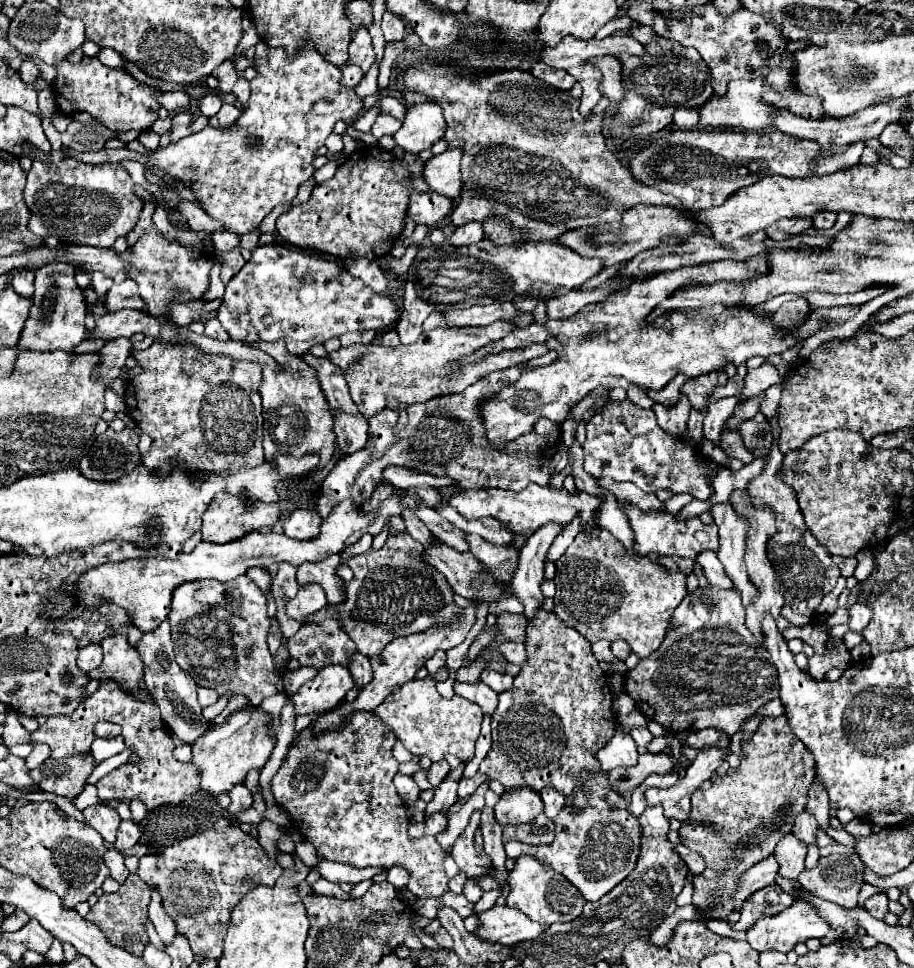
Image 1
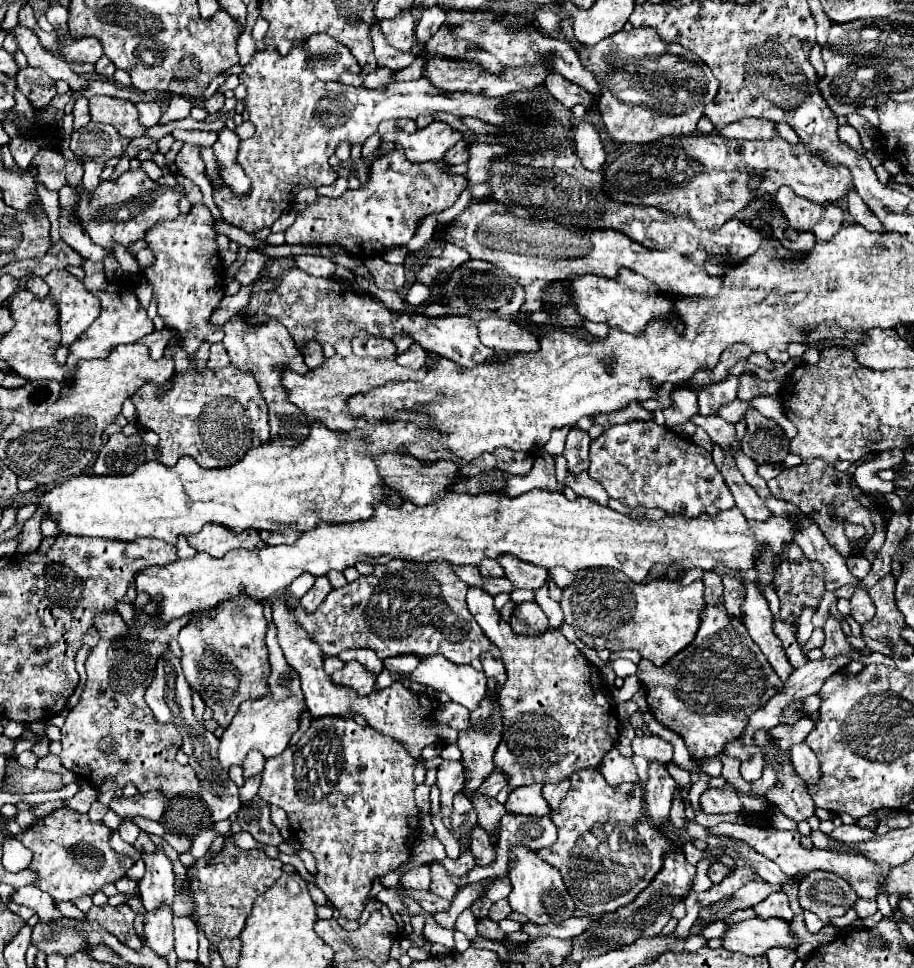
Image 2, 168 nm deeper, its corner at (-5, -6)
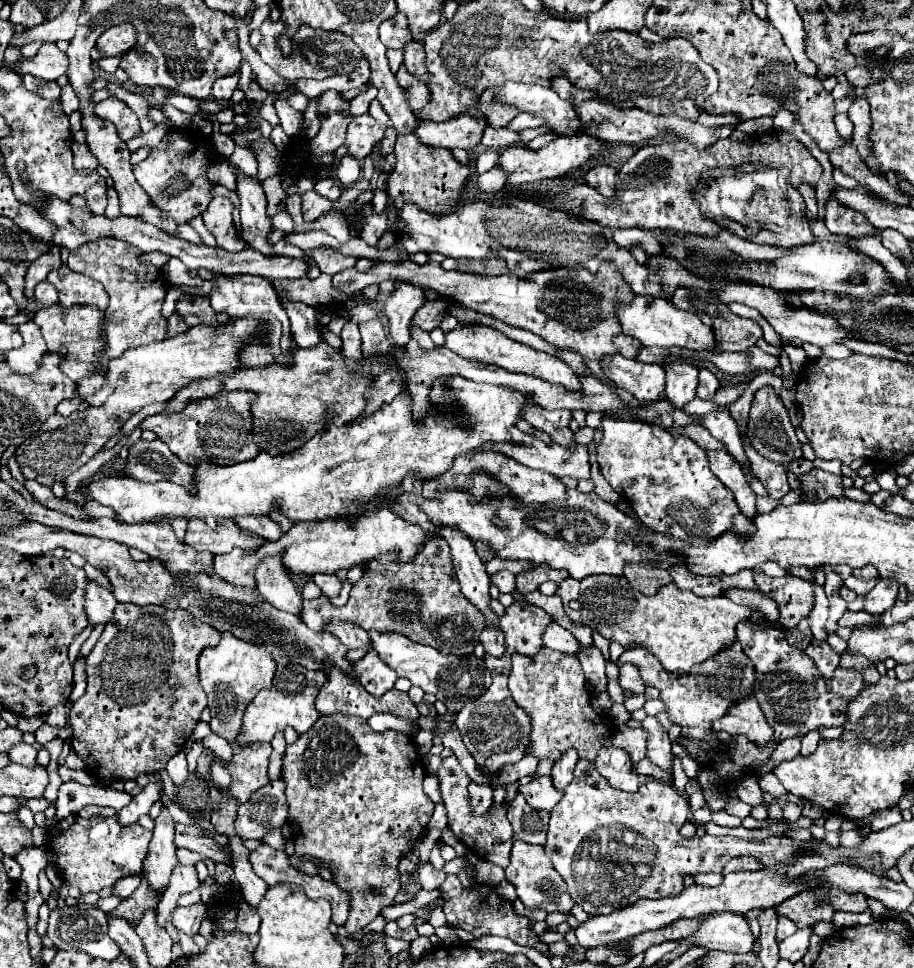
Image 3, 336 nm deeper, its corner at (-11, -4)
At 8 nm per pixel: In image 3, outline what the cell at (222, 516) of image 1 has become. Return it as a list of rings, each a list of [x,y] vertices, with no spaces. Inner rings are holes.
[[[191,520],[185,534],[185,544],[195,550],[209,550],[211,554],[227,554],[235,547],[260,547],[265,542],[265,539],[247,530],[239,530],[233,520],[223,520],[215,530],[211,530],[203,520]]]

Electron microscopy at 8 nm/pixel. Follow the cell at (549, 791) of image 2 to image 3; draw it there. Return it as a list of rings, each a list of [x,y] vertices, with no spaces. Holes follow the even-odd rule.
[[[567,750],[567,752],[563,752],[561,760],[555,762],[555,766],[551,770],[551,778],[553,778],[553,786],[557,790],[565,790],[571,784],[571,778],[575,778],[573,770],[575,770],[577,760],[579,760],[577,752],[575,750]]]

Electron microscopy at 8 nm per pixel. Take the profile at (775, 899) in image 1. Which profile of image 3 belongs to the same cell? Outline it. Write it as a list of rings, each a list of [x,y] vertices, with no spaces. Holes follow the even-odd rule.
[[[777,916],[777,940],[779,940],[779,942],[781,942],[783,938],[795,934],[795,930],[799,930],[799,928],[795,926],[795,922],[791,922],[791,918],[779,918],[779,916]]]

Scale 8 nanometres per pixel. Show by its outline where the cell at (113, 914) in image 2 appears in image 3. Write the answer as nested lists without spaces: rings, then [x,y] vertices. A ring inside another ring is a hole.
[[[143,874],[141,875],[141,886],[129,896],[125,898],[115,910],[109,912],[109,918],[125,918],[131,926],[137,926],[137,922],[141,920],[143,912],[147,908],[155,908],[155,904],[159,902],[159,894],[149,890],[149,884]]]

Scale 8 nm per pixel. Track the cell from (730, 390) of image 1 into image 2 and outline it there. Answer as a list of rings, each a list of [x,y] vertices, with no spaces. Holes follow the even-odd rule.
[[[729,376],[719,384],[709,384],[709,386],[703,386],[701,390],[697,390],[699,392],[699,414],[711,416],[717,412],[719,406],[735,400],[737,398],[737,380],[739,378]]]

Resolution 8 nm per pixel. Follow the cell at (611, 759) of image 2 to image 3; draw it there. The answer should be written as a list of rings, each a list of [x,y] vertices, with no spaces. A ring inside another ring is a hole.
[[[603,748],[595,760],[595,766],[613,788],[625,792],[633,792],[635,788],[639,788],[639,776],[633,772],[633,762],[629,754],[621,748]]]

